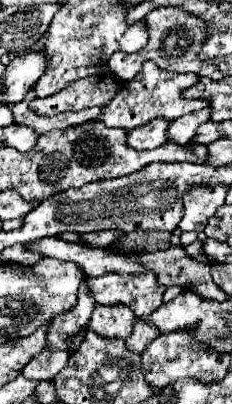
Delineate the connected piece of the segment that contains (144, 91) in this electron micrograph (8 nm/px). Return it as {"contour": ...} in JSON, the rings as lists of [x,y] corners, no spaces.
{"contour":[[[143,62],[141,72],[129,84],[125,84],[125,88],[119,90],[119,94],[115,94],[115,98],[103,108],[103,114],[97,120],[105,122],[107,126],[133,130],[133,128],[143,126],[143,124],[151,122],[153,118],[159,118],[159,116],[163,116],[167,120],[175,120],[183,114],[201,110],[201,108],[207,106],[205,100],[201,100],[201,98],[197,98],[197,100],[183,98],[183,90],[195,86],[195,82],[199,82],[197,74],[165,72],[155,62]]]}

